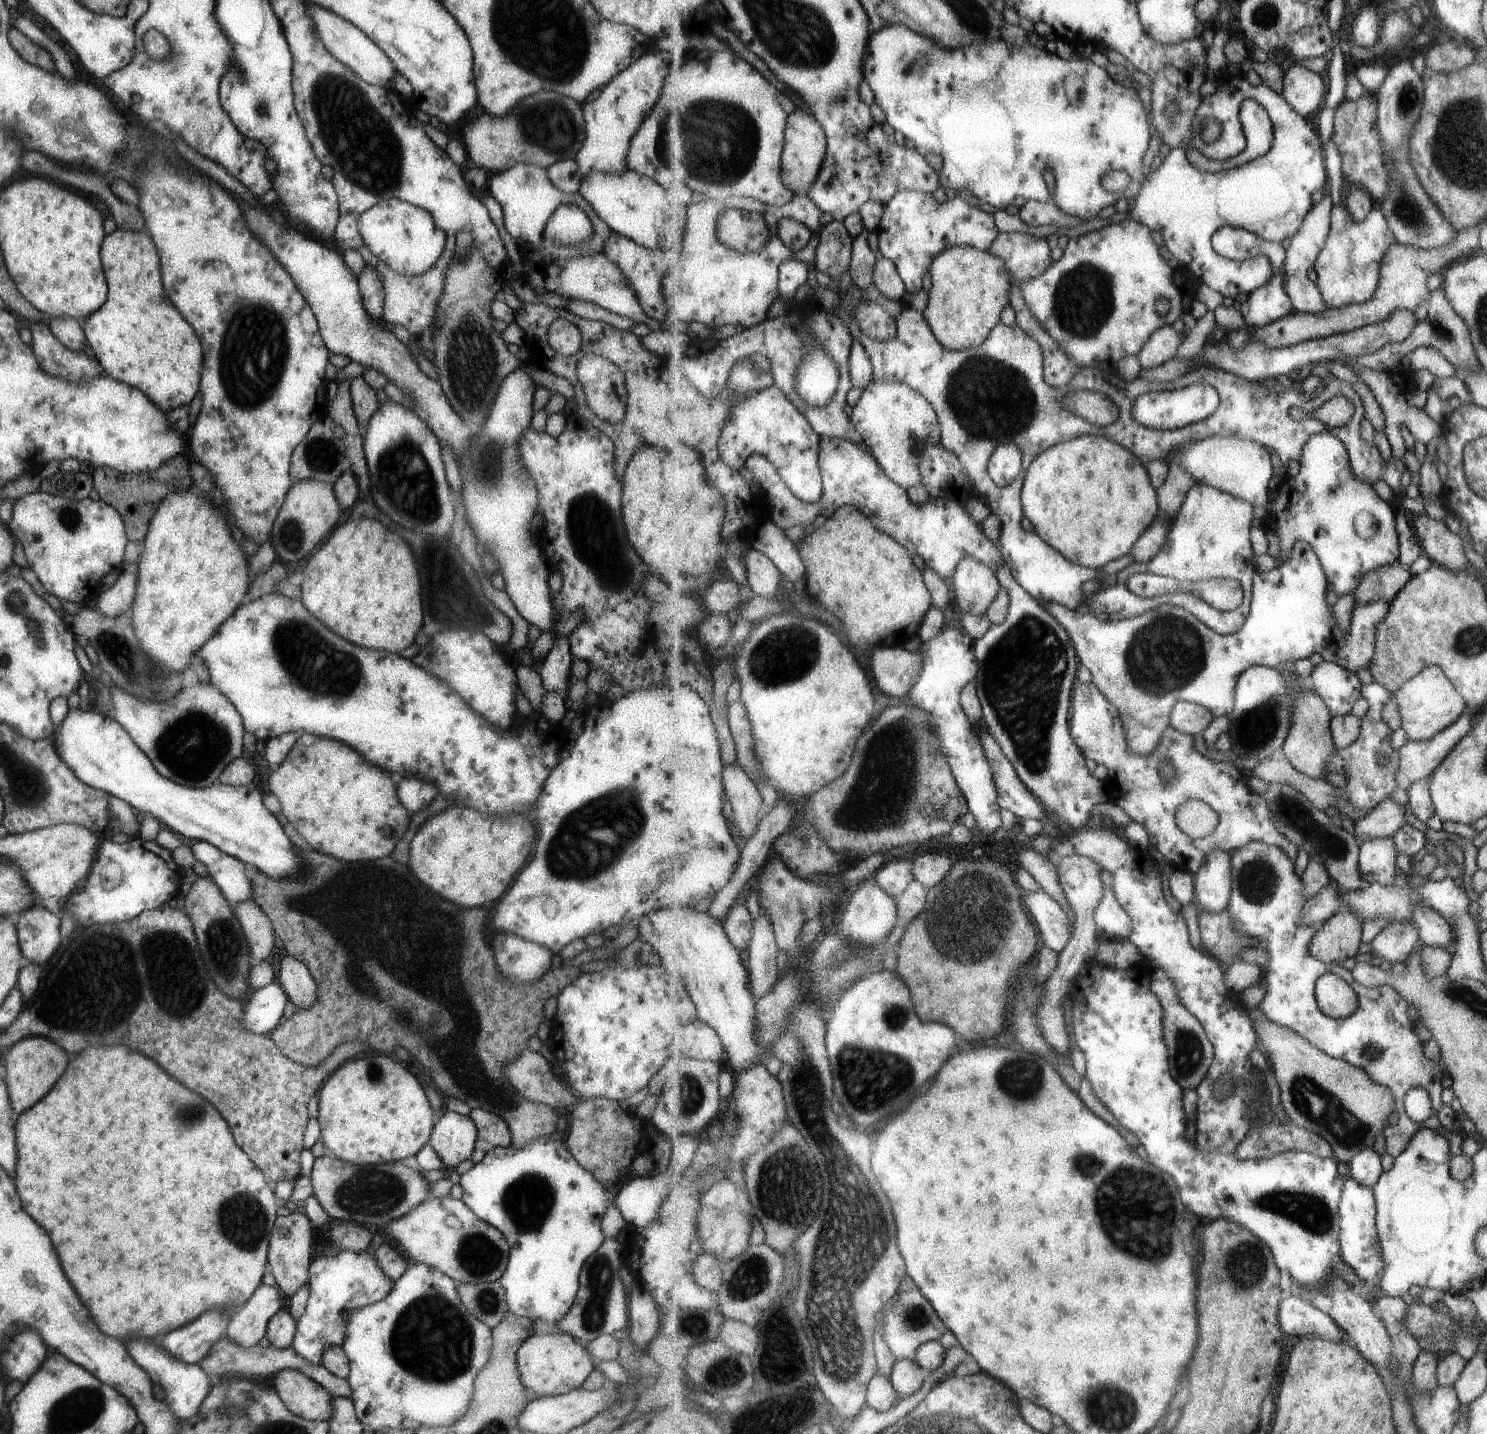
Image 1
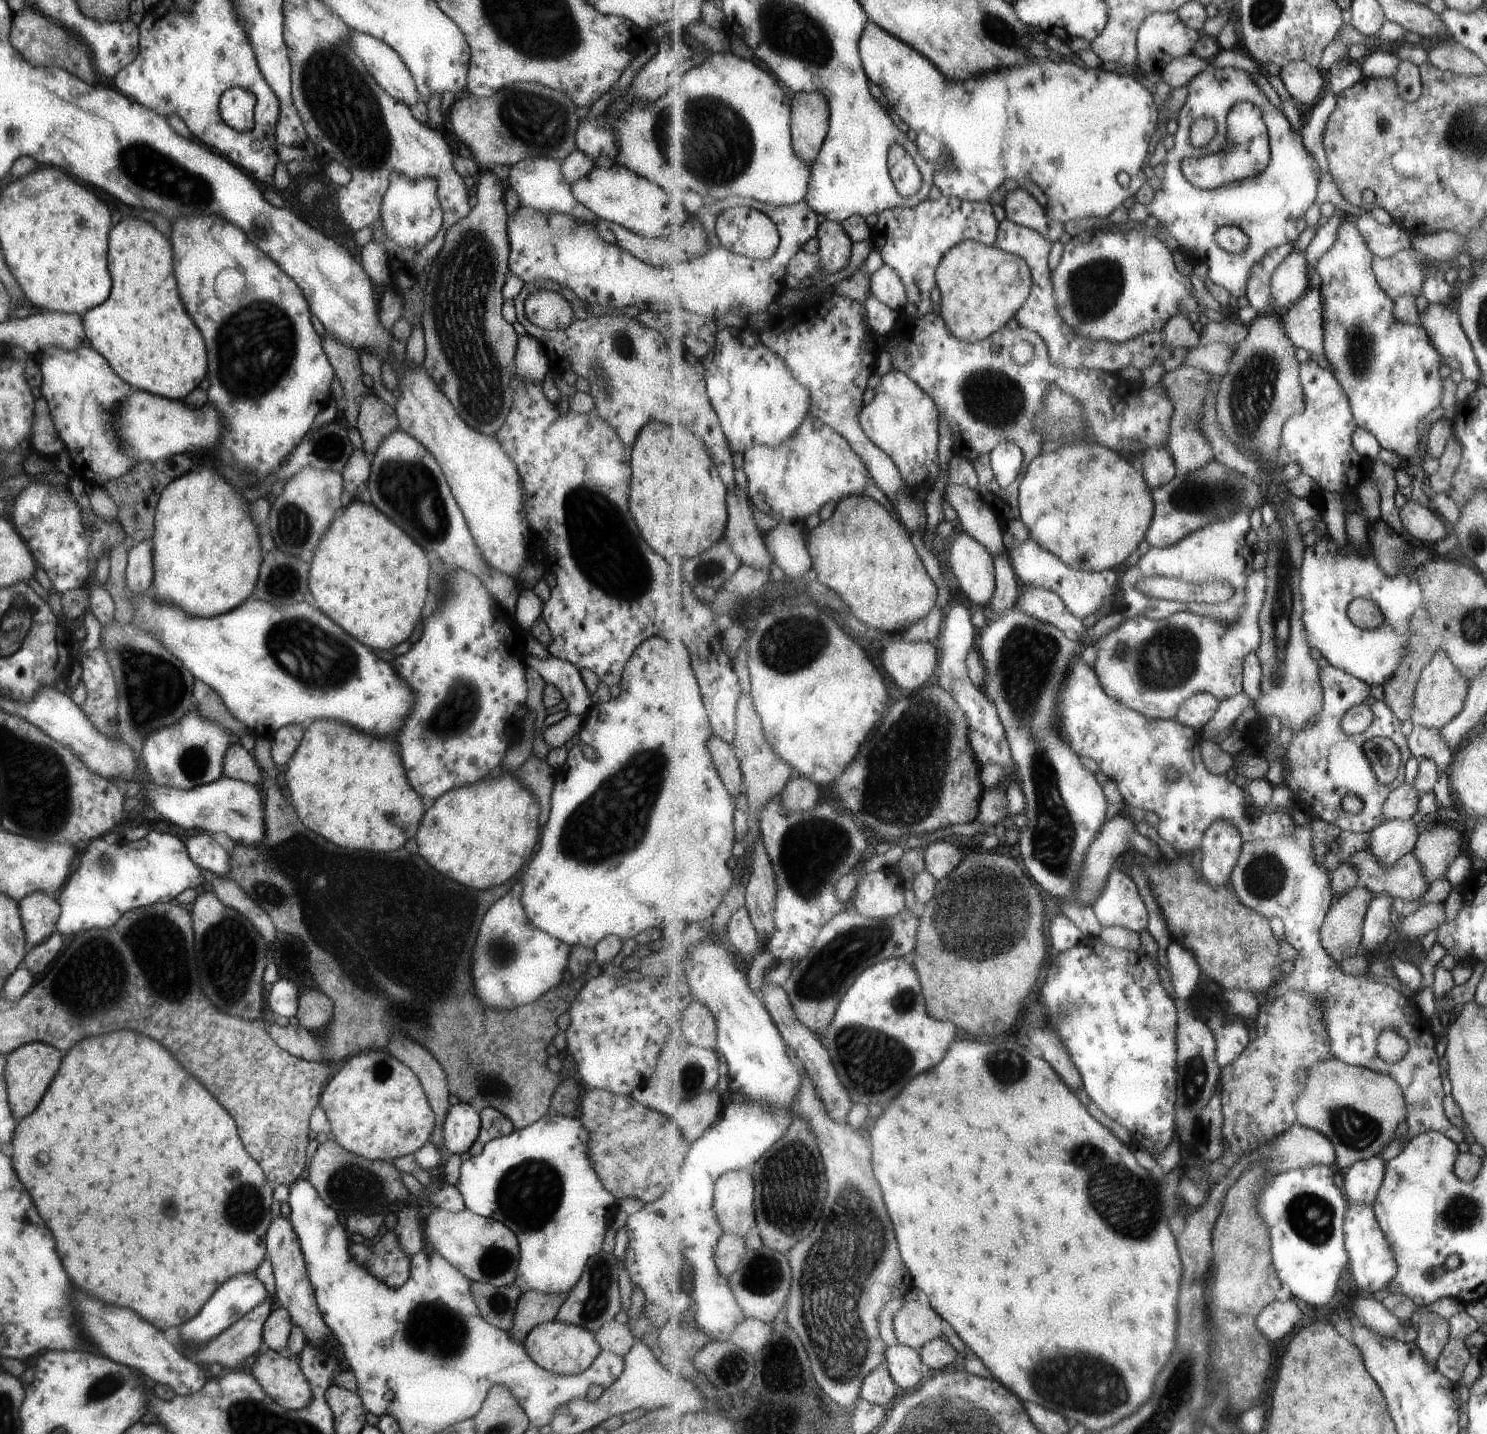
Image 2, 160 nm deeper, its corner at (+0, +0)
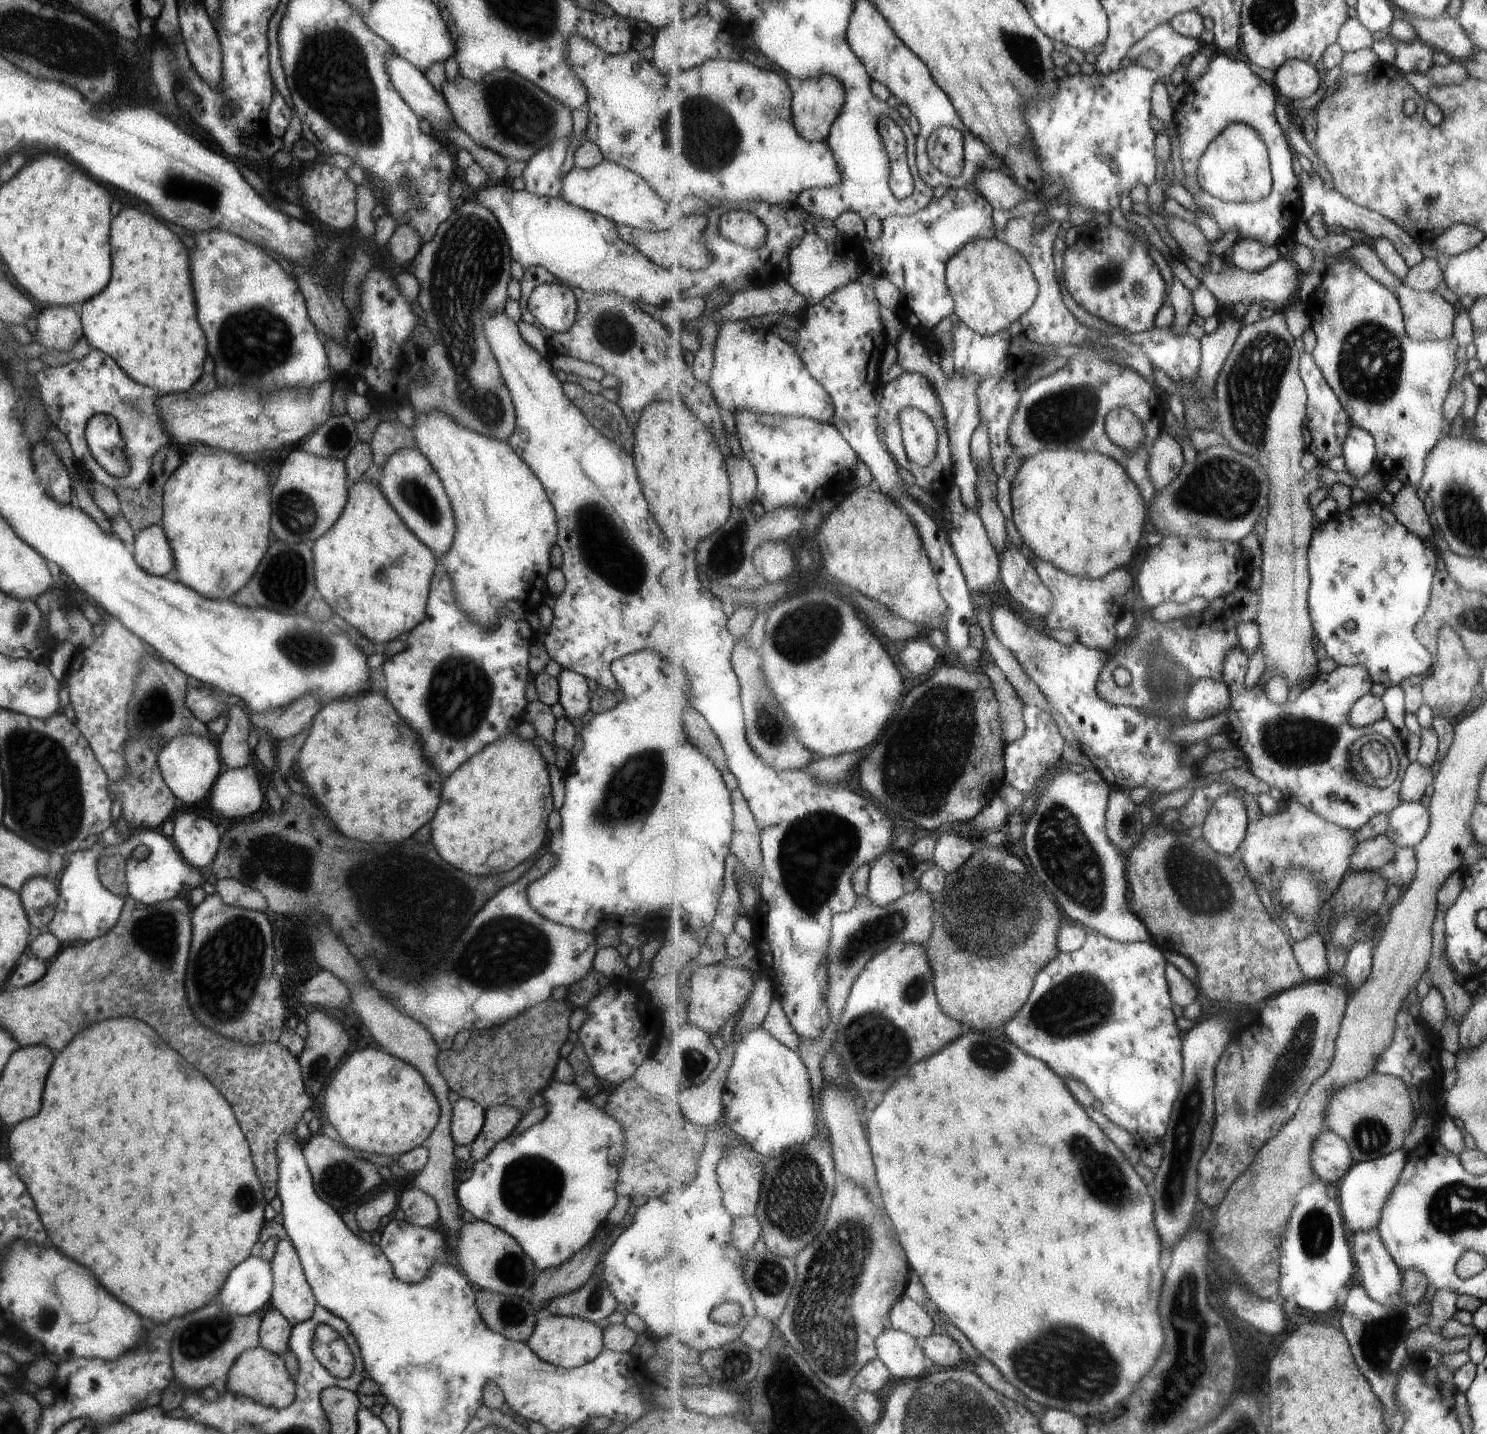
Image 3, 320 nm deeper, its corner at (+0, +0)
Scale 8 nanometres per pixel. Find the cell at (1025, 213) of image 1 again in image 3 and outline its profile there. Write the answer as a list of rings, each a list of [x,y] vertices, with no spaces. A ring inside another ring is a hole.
[[[1000,169],[981,171],[980,175],[976,176],[973,188],[979,190],[994,210],[1009,210],[1016,204],[1021,204],[1021,201],[1031,198],[1031,195],[1017,186],[1017,183]]]

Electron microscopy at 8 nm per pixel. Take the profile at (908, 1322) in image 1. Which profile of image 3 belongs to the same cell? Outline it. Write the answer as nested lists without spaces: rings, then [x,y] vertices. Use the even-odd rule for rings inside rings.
[[[903,1297],[892,1310],[892,1326],[918,1338],[927,1338],[933,1334],[933,1318],[922,1306],[911,1298]]]

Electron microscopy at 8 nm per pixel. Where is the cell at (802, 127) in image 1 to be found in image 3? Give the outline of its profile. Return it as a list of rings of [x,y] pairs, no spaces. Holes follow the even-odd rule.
[[[819,75],[808,79],[789,76],[788,82],[794,96],[792,111],[799,134],[808,141],[826,141],[833,123],[836,122],[846,103],[844,84],[836,76],[831,75]]]

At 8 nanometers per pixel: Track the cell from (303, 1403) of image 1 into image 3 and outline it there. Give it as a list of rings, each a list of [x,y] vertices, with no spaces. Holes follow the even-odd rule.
[[[261,1345],[241,1352],[226,1374],[226,1390],[243,1395],[264,1407],[288,1407],[297,1394],[297,1381],[287,1372],[282,1357],[265,1350]]]

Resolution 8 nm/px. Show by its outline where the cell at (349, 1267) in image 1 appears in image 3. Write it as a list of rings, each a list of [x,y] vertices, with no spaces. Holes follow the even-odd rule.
[[[389,1217],[382,1224],[379,1232],[380,1249],[391,1265],[392,1273],[401,1282],[407,1284],[419,1282],[430,1270],[434,1261],[452,1263],[441,1234],[432,1227],[413,1226],[405,1222],[405,1220],[400,1221]]]

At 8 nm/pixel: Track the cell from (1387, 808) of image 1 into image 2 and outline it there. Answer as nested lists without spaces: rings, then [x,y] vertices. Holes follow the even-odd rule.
[[[1403,783],[1393,789],[1389,798],[1385,801],[1384,820],[1412,819],[1419,812],[1420,792],[1414,783]]]

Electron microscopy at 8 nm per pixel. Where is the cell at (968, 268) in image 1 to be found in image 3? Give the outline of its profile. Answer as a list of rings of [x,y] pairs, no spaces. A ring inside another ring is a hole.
[[[1001,237],[979,239],[966,244],[949,262],[947,280],[956,300],[955,312],[959,322],[965,323],[980,335],[996,335],[998,332],[1014,329],[1020,318],[1033,308],[1040,294],[1040,284],[1029,261],[1017,249],[1010,247]]]

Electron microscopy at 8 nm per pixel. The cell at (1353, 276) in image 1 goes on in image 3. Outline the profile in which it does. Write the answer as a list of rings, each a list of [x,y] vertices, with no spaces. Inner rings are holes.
[[[1341,259],[1338,263],[1329,265],[1322,286],[1317,288],[1313,295],[1313,299],[1309,303],[1312,311],[1315,312],[1312,320],[1312,330],[1316,335],[1316,345],[1312,355],[1324,374],[1325,380],[1336,392],[1345,412],[1348,412],[1352,424],[1370,432],[1375,438],[1377,467],[1379,470],[1387,477],[1396,477],[1403,486],[1420,488],[1419,494],[1423,494],[1423,488],[1421,488],[1420,484],[1427,468],[1428,456],[1432,454],[1432,450],[1440,443],[1441,439],[1447,438],[1451,434],[1451,423],[1444,415],[1444,406],[1451,388],[1451,382],[1453,382],[1453,376],[1455,376],[1455,370],[1457,370],[1457,364],[1459,364],[1459,360],[1457,360],[1457,346],[1459,346],[1459,342],[1457,342],[1455,337],[1436,341],[1418,341],[1410,337],[1404,325],[1404,314],[1400,300],[1394,295],[1394,292],[1381,281],[1369,276],[1368,272],[1361,270],[1348,259]]]

